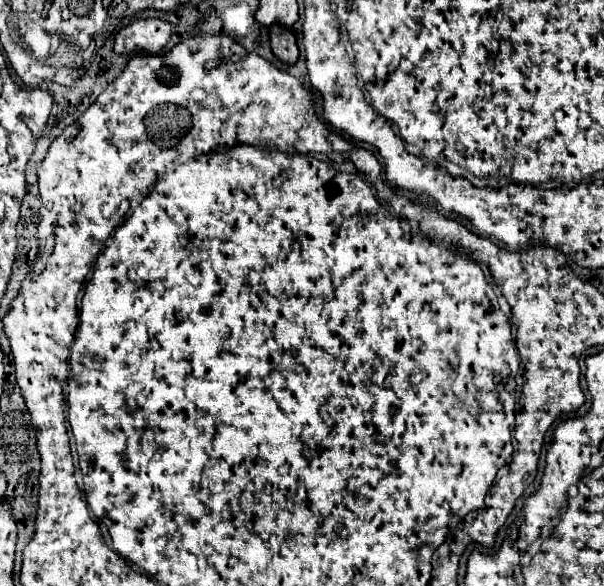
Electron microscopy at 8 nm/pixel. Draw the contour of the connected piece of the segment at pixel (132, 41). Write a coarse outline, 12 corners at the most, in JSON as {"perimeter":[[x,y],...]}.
{"perimeter":[[133,20],[115,36],[115,54],[161,52],[173,26]]}

